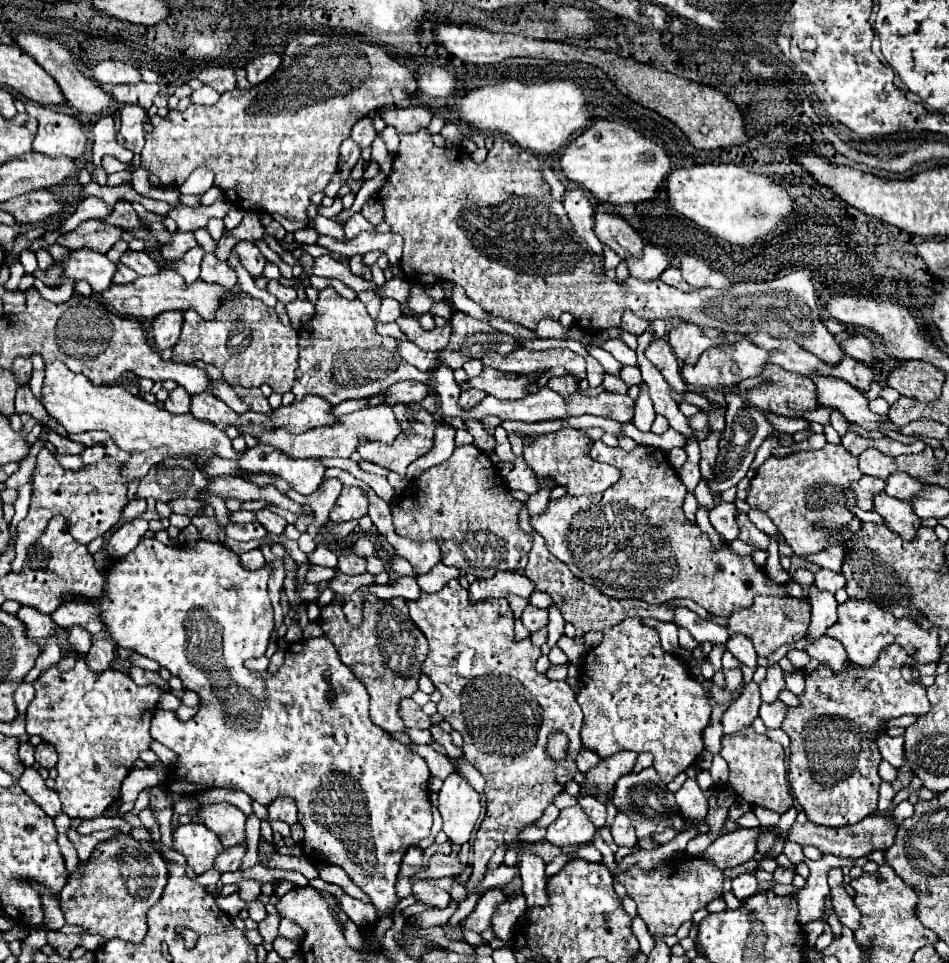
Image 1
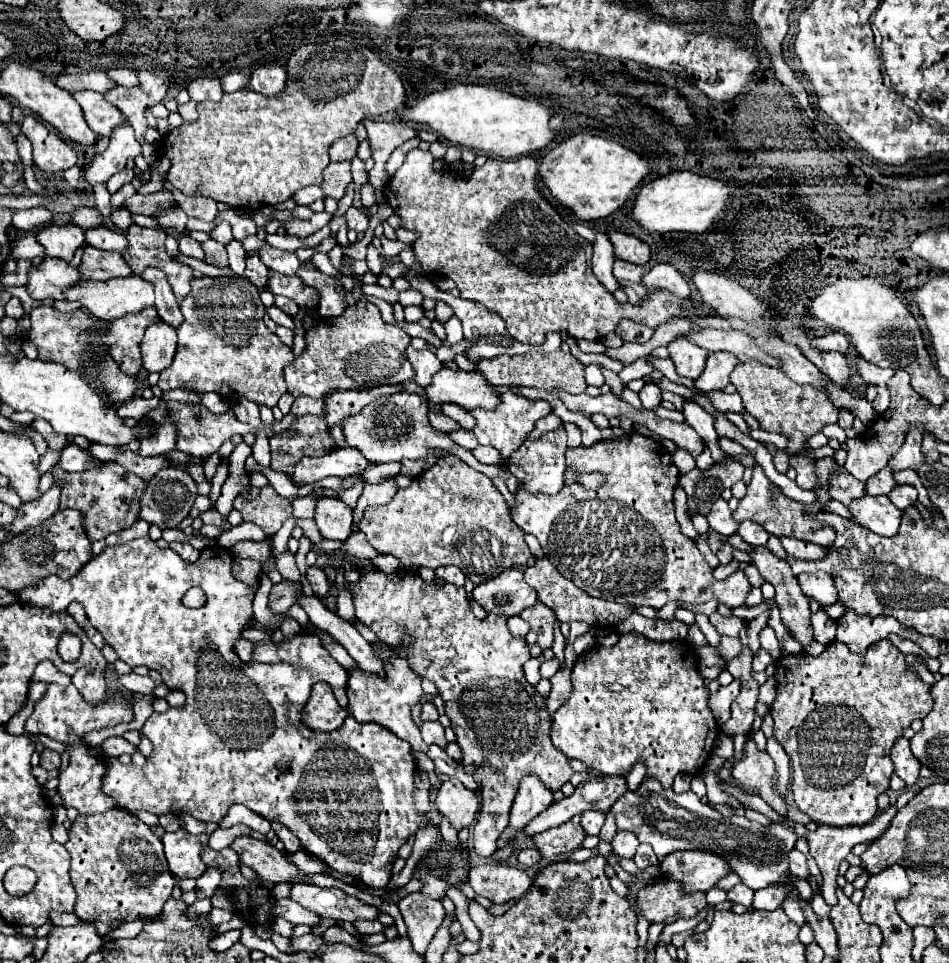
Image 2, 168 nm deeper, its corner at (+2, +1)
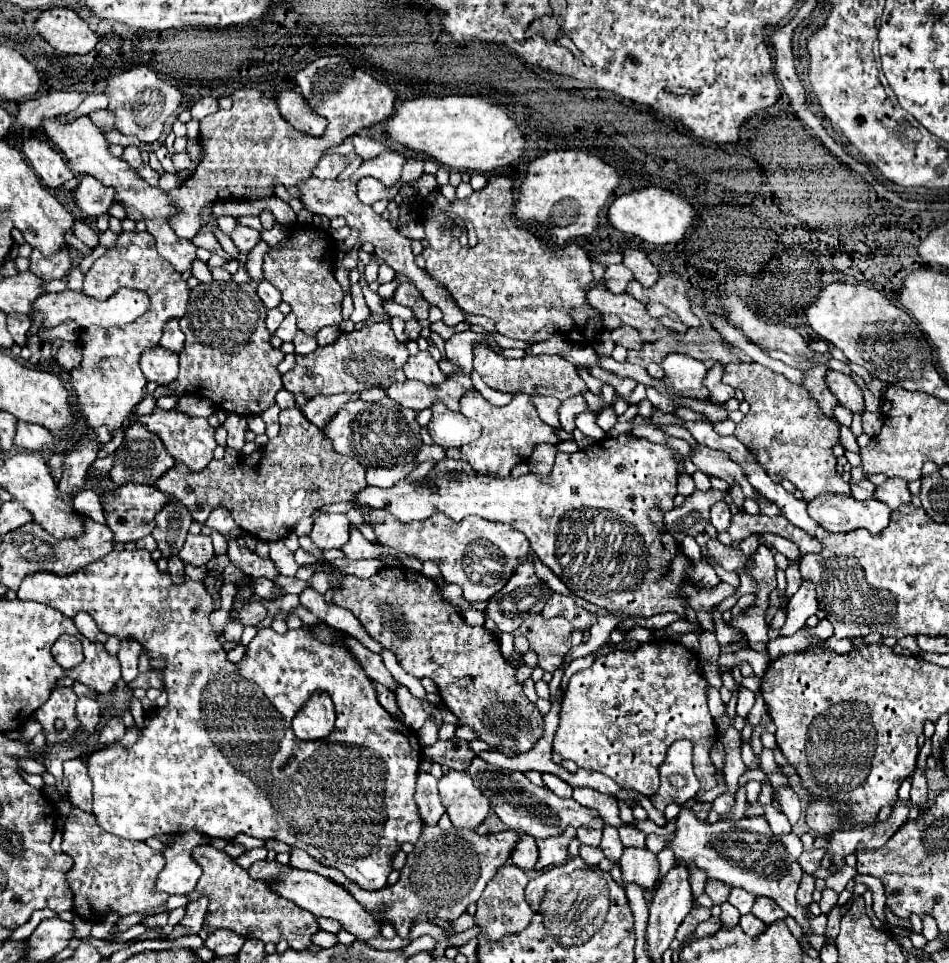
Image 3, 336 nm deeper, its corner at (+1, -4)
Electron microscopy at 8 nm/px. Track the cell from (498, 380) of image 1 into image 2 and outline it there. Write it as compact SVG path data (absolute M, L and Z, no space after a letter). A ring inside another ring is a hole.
M438 372L430 388L426 388L426 394L432 402L454 402L466 410L500 406L500 394L480 372Z

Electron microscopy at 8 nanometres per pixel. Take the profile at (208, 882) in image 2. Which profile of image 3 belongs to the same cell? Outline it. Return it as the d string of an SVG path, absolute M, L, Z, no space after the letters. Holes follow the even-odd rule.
M201 897L201 899L197 899L195 903L189 903L189 905L187 905L185 917L179 921L179 925L183 925L183 927L187 929L185 935L195 935L195 933L201 931L205 913L207 913L207 897Z

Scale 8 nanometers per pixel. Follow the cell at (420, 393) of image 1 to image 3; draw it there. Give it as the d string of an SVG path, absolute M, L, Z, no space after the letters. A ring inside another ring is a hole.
M359 393L351 395L317 395L307 401L305 407L301 407L301 413L319 429L327 427L327 421L331 415L335 415L347 401L359 399Z

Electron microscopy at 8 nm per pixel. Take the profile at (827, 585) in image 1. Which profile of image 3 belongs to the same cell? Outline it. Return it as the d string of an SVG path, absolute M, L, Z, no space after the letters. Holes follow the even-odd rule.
M803 583L801 589L789 599L789 605L787 605L787 621L785 621L783 629L779 631L779 635L781 637L793 635L801 627L805 627L805 621L811 615L815 615L817 609L819 609L819 605L817 605L813 583Z

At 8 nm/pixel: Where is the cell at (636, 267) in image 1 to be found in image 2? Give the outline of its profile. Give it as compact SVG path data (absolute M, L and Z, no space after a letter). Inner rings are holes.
M614 260L614 276L618 280L626 280L626 282L638 282L642 284L642 276L648 272L648 266L636 266L632 262L624 262L624 260Z

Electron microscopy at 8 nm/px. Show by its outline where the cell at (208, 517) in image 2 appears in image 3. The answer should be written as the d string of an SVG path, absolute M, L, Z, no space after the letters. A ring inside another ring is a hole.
M229 541L227 557L231 563L235 563L245 575L249 577L265 577L275 579L279 573L271 559L261 559L257 553L251 553L249 549L243 549L237 545L237 541Z

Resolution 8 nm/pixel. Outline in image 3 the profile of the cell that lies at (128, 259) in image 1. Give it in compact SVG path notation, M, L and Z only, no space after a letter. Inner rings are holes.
M171 319L167 325L165 325L165 331L163 331L163 337L161 337L161 347L173 351L173 353L181 353L183 351L183 343L185 343L185 335L183 331L179 329L179 323L177 319Z

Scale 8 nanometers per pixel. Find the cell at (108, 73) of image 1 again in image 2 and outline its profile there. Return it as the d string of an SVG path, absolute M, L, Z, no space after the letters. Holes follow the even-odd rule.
M90 70L90 72L84 72L84 74L64 74L56 80L56 84L60 88L68 90L68 92L94 90L94 92L100 92L100 94L104 94L106 90L116 86L116 82L104 70Z

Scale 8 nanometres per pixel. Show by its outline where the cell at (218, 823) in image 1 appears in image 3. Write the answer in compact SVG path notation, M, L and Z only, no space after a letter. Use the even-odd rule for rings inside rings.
M257 861L253 863L249 869L247 869L249 877L253 879L279 879L279 883L275 885L277 887L277 893L283 895L285 899L291 899L295 901L301 909L313 913L315 917L329 917L329 919L335 919L341 923L341 927L345 931L349 931L351 935L355 935L357 939L371 939L371 937L377 937L381 933L381 925L339 885L331 883L329 879L317 875L317 873L311 873L311 871L297 871L289 865L279 865L277 861Z

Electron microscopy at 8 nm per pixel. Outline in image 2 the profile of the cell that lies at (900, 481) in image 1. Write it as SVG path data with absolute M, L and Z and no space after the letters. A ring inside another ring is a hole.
M882 468L878 474L874 474L872 478L866 480L868 484L868 494L870 496L886 496L892 492L892 488L896 488L896 480L894 480L894 474L888 470L888 468Z

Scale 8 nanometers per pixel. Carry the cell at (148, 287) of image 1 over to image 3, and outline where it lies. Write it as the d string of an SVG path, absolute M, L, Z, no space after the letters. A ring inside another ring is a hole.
M65 289L61 293L39 295L33 301L33 311L43 313L41 329L53 329L63 321L77 321L77 325L83 329L91 327L91 325L101 325L101 327L127 325L127 323L133 323L137 317L141 317L147 311L147 307L149 307L149 297L141 291L135 291L135 289L119 289L107 301L97 301L97 299L83 295L81 291L69 291L69 289Z

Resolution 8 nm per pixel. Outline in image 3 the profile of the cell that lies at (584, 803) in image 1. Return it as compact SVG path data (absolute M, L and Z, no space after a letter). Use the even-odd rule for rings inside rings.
M579 827L579 829L577 829L577 839L579 839L581 843L585 843L585 845L599 847L601 837L603 837L601 829L585 829L585 827Z

